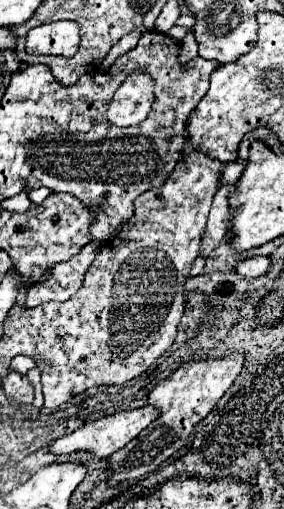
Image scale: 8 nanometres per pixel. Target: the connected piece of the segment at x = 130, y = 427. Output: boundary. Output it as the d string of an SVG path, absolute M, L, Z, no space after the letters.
M144 405L144 407L134 409L134 411L114 413L114 415L104 417L104 419L86 423L84 427L76 429L76 431L70 433L70 435L64 435L64 437L60 437L60 439L54 439L54 441L48 445L48 451L50 451L52 455L72 455L72 453L76 453L76 451L88 451L88 453L92 453L94 457L104 459L104 457L110 457L112 453L116 453L118 449L122 449L126 443L130 443L132 437L140 435L140 431L146 429L146 427L156 419L156 415L158 415L158 411L156 411L152 405Z

